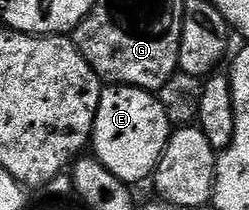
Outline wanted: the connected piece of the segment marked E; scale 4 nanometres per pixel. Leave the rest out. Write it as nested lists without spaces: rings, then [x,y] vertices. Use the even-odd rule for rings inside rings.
[[[110,84],[108,87],[102,88],[93,124],[91,149],[97,160],[103,163],[103,167],[107,167],[107,171],[111,171],[111,175],[115,175],[115,179],[119,179],[130,187],[137,187],[140,181],[148,182],[156,173],[157,164],[161,162],[165,148],[169,146],[170,132],[169,116],[156,92],[140,89],[134,85]]]

